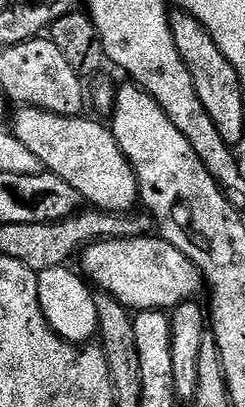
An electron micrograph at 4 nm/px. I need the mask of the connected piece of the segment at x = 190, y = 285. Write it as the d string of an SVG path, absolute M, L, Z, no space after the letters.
M159 235L133 237L131 241L96 241L79 254L79 261L83 276L99 292L118 299L130 311L171 311L202 293L196 264Z

